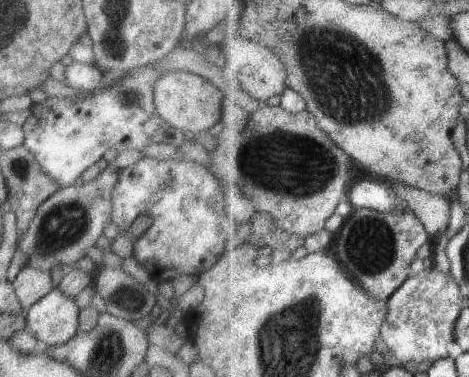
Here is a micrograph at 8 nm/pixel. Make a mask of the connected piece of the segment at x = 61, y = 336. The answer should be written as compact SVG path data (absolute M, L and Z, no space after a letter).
M52 288L25 311L26 330L38 344L47 347L67 344L78 331L79 309L73 297Z

